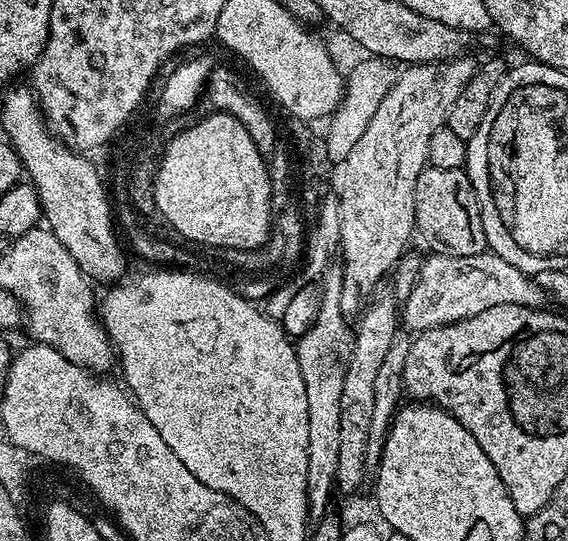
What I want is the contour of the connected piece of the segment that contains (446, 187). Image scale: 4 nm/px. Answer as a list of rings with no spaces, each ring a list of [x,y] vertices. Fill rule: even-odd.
[[[424,168],[416,179],[414,190],[416,232],[438,256],[480,256],[488,248],[486,230],[482,226],[480,199],[476,196],[464,168],[438,170]]]

